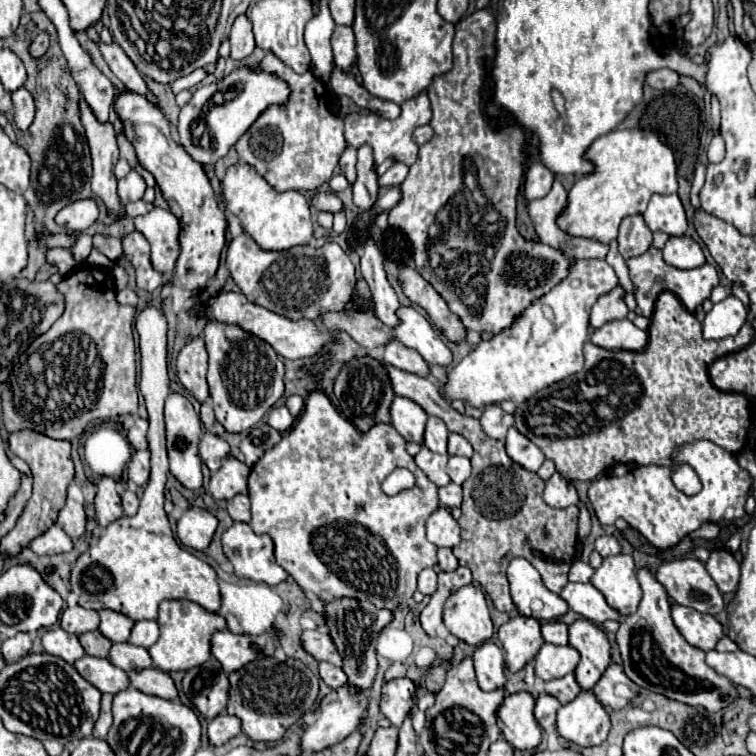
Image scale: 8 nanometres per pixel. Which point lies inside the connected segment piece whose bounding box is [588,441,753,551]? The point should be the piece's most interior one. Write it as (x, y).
(646, 497)

